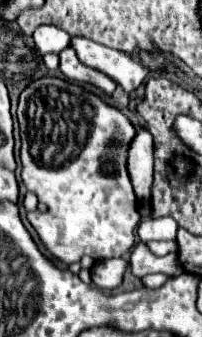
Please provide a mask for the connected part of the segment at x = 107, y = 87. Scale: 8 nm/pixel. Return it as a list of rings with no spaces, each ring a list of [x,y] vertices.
[[[73,47],[63,49],[63,51],[59,53],[59,59],[61,59],[59,69],[61,69],[61,73],[63,73],[71,83],[79,83],[79,85],[89,83],[89,85],[101,89],[105,95],[111,95],[111,93],[115,91],[115,83],[111,83],[111,81],[107,79],[107,75],[103,75],[103,73],[99,73],[99,71],[95,71],[95,69],[89,69],[89,67],[85,67],[83,63],[79,63]]]

